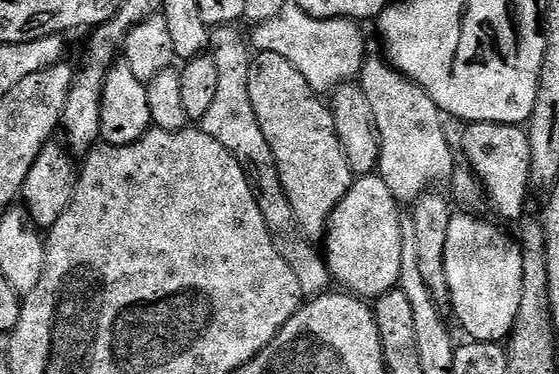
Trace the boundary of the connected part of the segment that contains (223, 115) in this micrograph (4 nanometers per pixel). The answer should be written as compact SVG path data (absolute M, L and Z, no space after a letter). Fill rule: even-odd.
M218 26L213 29L209 51L216 62L216 70L220 73L220 82L216 89L216 99L208 114L204 114L200 128L219 140L240 162L244 174L250 179L254 197L264 214L264 222L268 226L272 242L276 250L280 250L280 258L284 258L284 262L292 266L303 293L310 298L321 296L331 287L330 270L319 245L300 230L300 222L296 222L296 210L292 210L292 202L288 200L288 194L284 192L284 186L280 182L280 170L276 170L272 146L268 138L264 138L260 122L256 122L256 110L252 110L252 98L248 98L252 48L247 37L241 36L238 30L234 26Z

